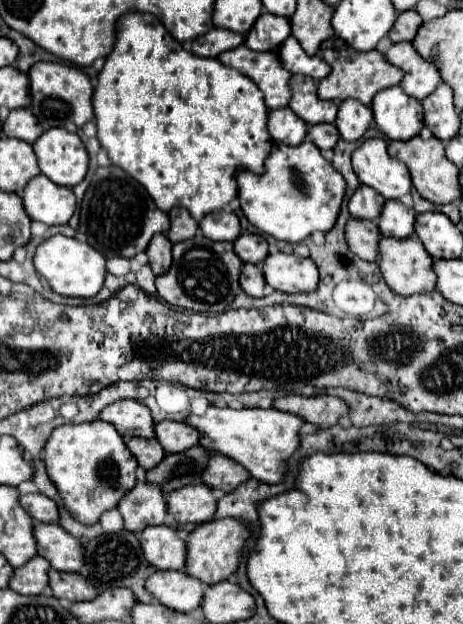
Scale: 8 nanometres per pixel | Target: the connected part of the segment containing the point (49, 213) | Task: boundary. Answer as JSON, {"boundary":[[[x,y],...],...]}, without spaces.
{"boundary":[[[38,174],[26,184],[22,200],[30,220],[38,220],[48,226],[66,224],[76,208],[72,188],[58,186],[44,174]]]}

